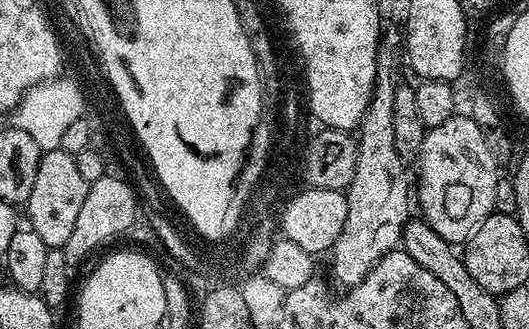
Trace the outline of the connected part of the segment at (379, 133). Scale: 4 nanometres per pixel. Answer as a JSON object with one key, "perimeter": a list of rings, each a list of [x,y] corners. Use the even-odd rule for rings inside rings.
{"perimeter":[[[387,47],[381,48],[376,58],[376,90],[372,92],[366,115],[358,126],[354,179],[350,179],[346,190],[346,224],[330,250],[331,280],[344,285],[340,287],[357,285],[385,253],[397,248],[404,224],[410,219],[408,173],[404,170],[407,169],[406,162],[398,155],[398,147],[394,143],[392,90],[397,80],[395,77],[396,57]]]}

